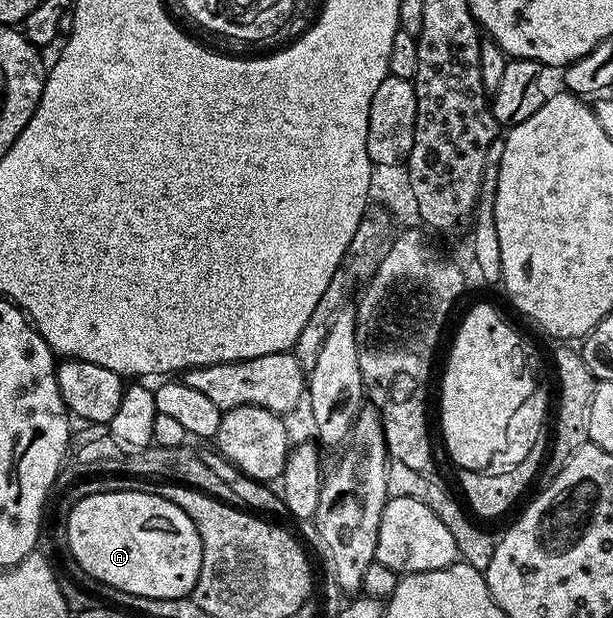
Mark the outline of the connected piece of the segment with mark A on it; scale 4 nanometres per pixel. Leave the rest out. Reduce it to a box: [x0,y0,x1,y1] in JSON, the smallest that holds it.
[68,487,202,597]

